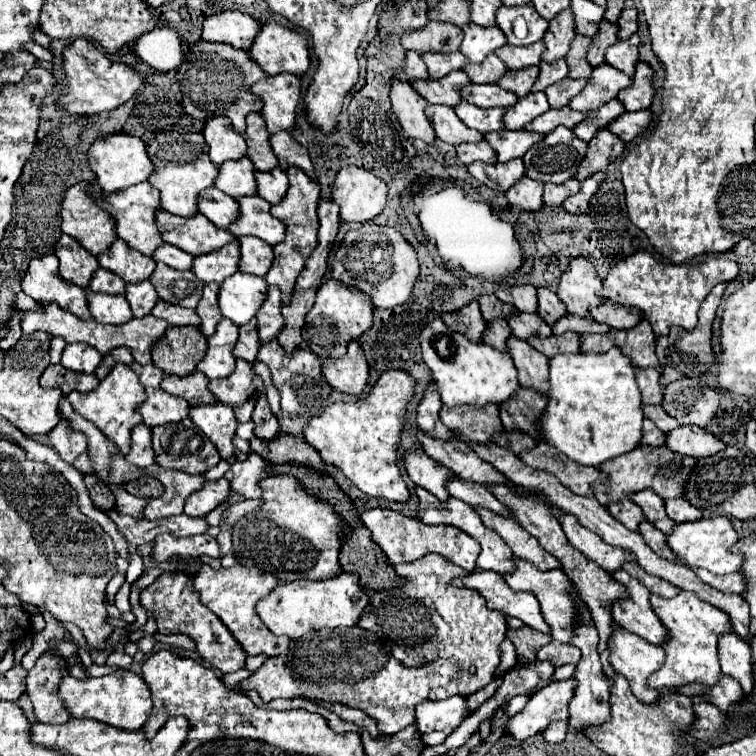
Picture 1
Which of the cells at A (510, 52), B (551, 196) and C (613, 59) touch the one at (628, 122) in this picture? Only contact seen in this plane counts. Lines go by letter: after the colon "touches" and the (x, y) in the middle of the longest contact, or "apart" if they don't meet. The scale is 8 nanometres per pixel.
A: apart
B: apart
C: apart

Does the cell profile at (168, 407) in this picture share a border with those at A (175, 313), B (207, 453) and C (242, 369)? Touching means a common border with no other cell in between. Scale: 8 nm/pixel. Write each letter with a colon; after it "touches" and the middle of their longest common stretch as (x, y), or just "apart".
A: apart
B: touches (169, 421)
C: apart

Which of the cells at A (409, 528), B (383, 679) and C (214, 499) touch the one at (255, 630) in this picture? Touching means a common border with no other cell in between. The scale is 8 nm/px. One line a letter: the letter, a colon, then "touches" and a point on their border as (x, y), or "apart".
A: apart
B: touches (282, 654)
C: apart

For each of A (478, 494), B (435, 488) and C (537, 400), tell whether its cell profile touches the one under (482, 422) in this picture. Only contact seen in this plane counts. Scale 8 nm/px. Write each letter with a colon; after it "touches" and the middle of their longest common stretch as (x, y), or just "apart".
A: apart
B: apart
C: touches (500, 418)

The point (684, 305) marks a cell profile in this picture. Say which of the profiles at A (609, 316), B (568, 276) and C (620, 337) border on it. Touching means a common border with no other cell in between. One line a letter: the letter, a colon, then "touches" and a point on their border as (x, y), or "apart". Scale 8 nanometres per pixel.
A: touches (625, 306)
B: touches (599, 291)
C: touches (650, 325)

